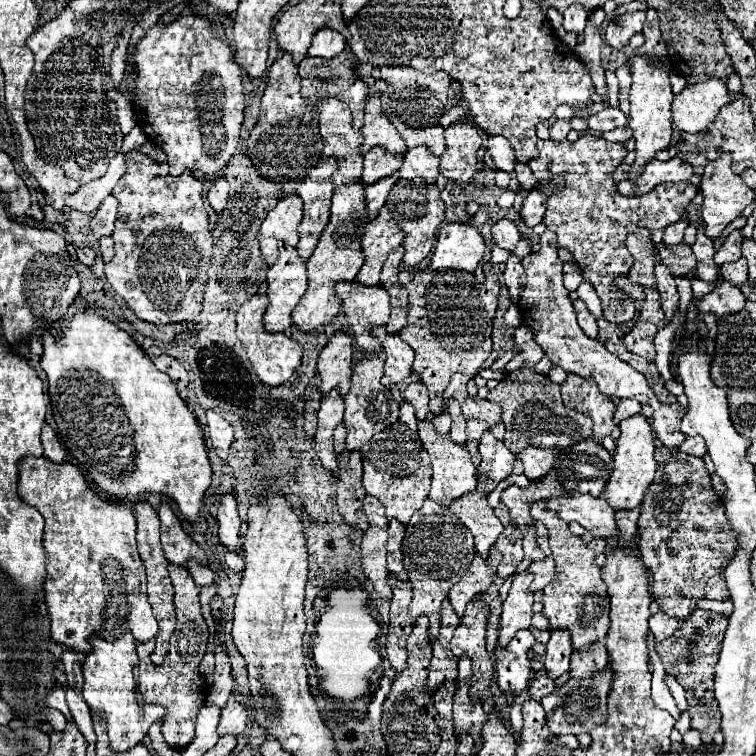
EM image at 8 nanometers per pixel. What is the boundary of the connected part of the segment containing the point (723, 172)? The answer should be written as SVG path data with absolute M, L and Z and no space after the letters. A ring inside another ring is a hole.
M722 155L716 161L710 161L706 165L706 171L700 181L700 191L704 193L704 205L702 205L702 219L704 219L704 231L710 239L720 237L724 227L742 215L742 211L754 201L754 191L740 179L740 175L732 173L732 155Z

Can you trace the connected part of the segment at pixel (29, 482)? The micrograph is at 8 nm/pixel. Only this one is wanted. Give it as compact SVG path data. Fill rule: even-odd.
M28 455L18 463L18 495L40 511L46 519L44 549L46 549L46 581L44 601L50 613L50 637L79 653L91 651L90 635L102 635L108 641L130 631L138 641L148 641L156 635L158 625L146 599L146 573L136 549L136 519L128 501L110 501L98 497L84 481L80 469L72 463L54 463L46 457Z

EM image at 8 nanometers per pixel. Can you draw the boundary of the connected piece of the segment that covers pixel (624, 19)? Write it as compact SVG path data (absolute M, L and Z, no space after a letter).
M634 11L634 13L624 13L624 15L616 15L608 27L604 29L604 39L610 47L614 49L622 49L624 45L628 45L630 37L638 31L642 31L646 19L645 11Z

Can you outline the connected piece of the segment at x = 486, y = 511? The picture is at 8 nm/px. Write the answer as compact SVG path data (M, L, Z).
M478 481L478 487L458 499L452 499L450 511L458 515L458 519L472 531L474 543L480 555L488 555L490 547L496 543L502 533L502 523L494 515L494 509L486 501L484 483Z

